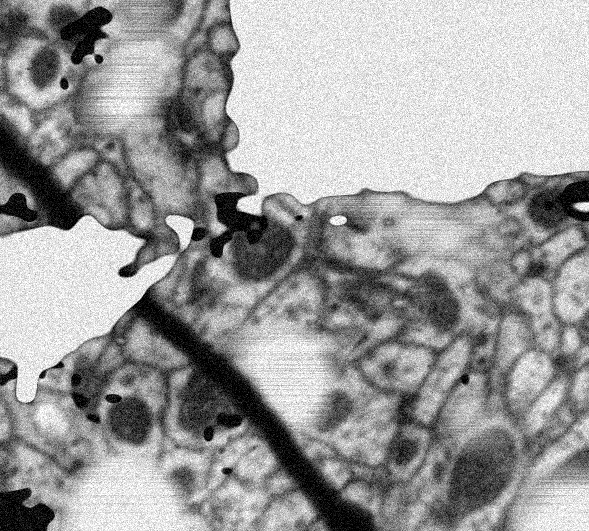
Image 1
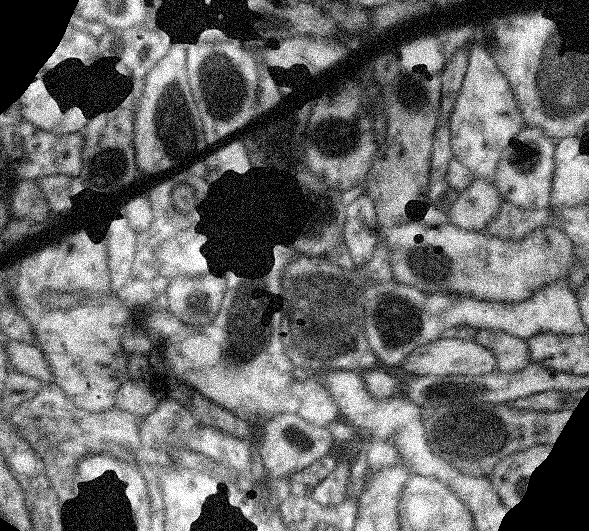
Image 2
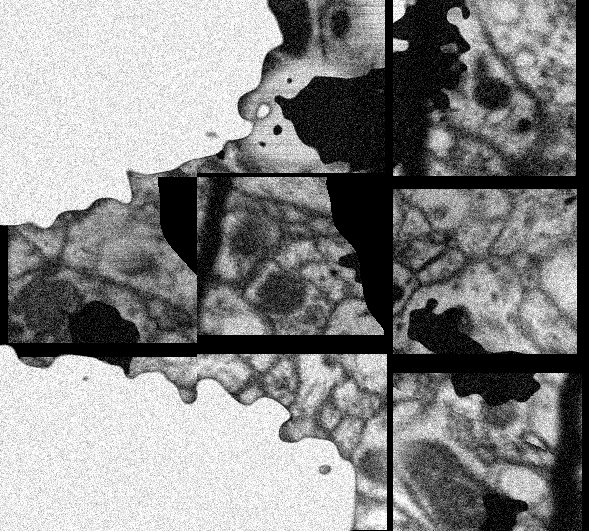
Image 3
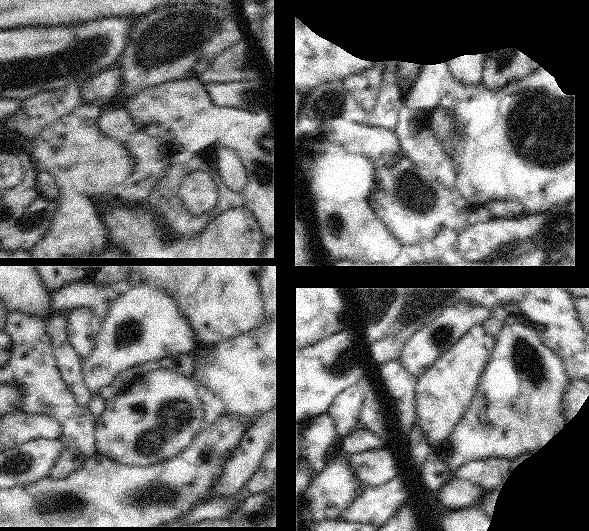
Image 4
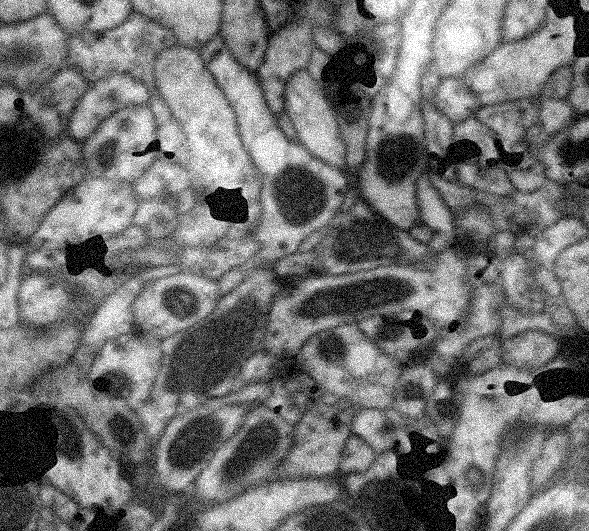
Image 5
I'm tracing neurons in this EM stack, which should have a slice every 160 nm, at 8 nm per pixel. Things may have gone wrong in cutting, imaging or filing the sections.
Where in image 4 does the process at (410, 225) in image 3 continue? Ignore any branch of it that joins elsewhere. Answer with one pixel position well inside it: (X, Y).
(2, 169)

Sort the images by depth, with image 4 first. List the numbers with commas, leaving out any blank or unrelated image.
4, 1, 5, 2, 3

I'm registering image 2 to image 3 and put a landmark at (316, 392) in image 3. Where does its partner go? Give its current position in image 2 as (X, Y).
(325, 525)

